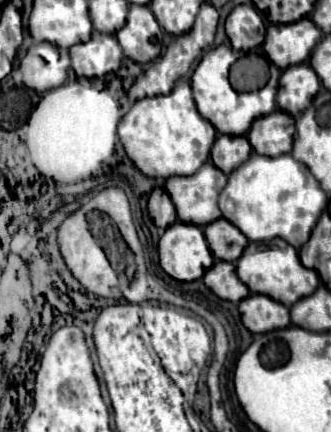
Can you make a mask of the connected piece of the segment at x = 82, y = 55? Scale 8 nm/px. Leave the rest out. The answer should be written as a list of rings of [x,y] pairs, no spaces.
[[[93,29],[87,43],[77,43],[69,49],[71,67],[81,77],[101,77],[105,73],[117,71],[123,59],[123,49],[115,35],[97,33]]]

